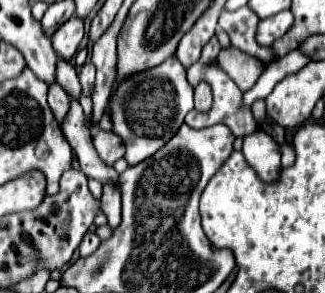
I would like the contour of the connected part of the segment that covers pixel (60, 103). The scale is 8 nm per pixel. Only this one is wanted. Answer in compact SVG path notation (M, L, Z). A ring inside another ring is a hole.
M59 84L49 86L49 106L51 106L51 110L59 122L67 114L67 100L69 100L69 94L63 92L63 88Z

